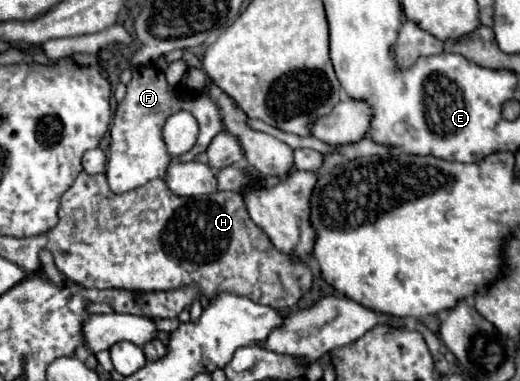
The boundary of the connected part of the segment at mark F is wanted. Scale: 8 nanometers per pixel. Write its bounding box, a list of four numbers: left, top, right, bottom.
[106,66,224,194]

